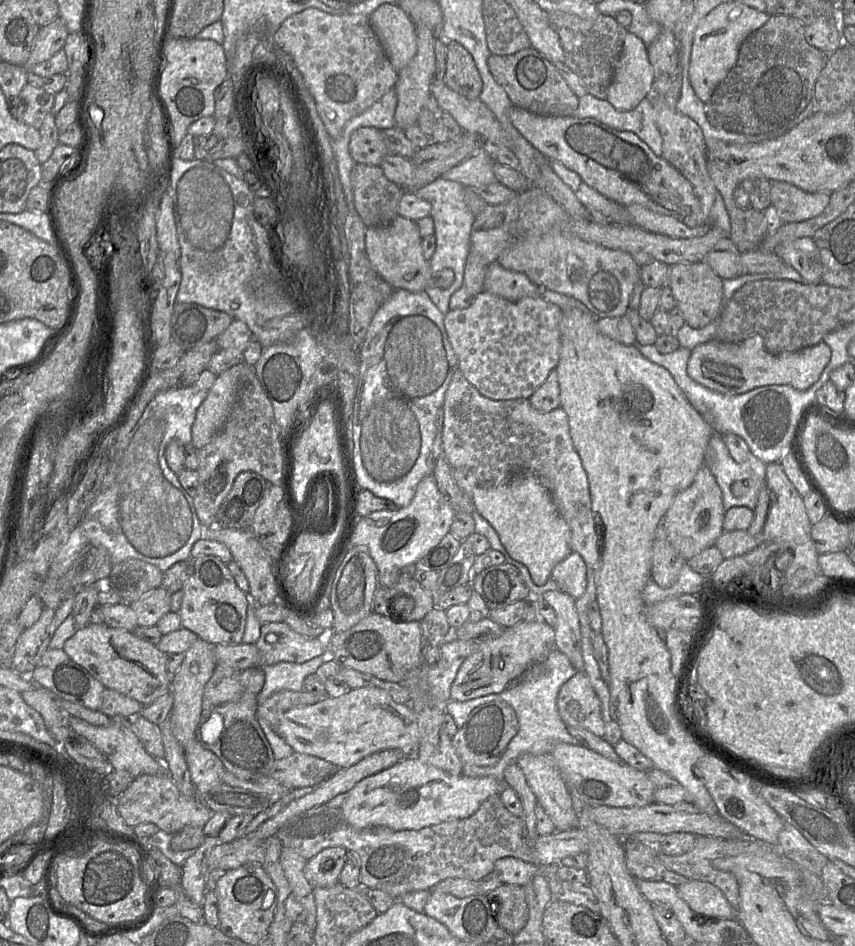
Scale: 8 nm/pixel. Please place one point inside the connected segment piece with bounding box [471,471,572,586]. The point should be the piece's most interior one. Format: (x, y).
(521, 510)

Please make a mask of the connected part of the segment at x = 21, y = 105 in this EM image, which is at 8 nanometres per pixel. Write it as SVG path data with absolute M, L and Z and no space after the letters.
M27 83L12 100L11 114L18 121L39 129L47 114L51 112L54 101L55 94Z

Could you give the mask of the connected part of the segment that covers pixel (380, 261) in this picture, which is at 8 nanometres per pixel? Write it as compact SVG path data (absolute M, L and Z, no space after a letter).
M398 215L387 226L367 227L365 244L368 258L380 275L395 290L425 291L434 274L422 250L422 236L416 222Z

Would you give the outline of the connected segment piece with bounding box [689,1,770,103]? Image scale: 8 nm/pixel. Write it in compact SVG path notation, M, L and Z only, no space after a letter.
M732 1L719 4L699 22L690 55L689 81L696 96L703 103L709 101L718 85L735 65L744 40L762 27L769 17L766 12Z

